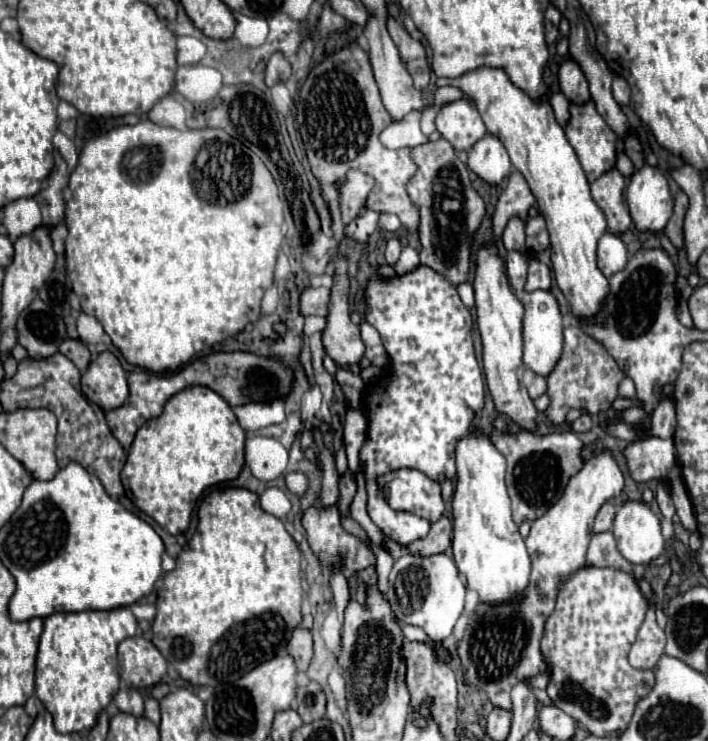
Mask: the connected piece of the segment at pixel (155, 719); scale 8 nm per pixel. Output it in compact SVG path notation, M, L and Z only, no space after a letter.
M146 697L146 699L144 699L144 705L146 705L144 717L150 719L154 725L158 725L158 723L160 723L160 705L158 705L158 699Z

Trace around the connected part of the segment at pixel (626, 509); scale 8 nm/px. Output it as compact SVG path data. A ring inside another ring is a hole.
M628 501L614 517L618 551L634 565L652 563L664 553L660 517L644 501Z

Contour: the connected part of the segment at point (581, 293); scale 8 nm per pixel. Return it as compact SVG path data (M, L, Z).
M486 67L476 69L472 73L466 73L460 79L454 79L452 85L460 87L464 93L468 93L474 99L488 133L498 137L504 143L514 169L522 173L522 177L530 185L530 191L534 193L536 203L538 203L538 211L546 219L546 227L550 233L552 271L554 271L556 283L562 289L564 297L568 299L574 315L592 317L592 313L596 313L596 309L600 309L600 305L604 303L604 293L608 293L608 279L596 267L596 243L606 233L606 217L602 209L594 203L594 199L590 197L590 183L582 171L582 165L574 149L570 147L564 135L564 129L556 123L550 103L532 101L526 93L522 93L518 87L510 83L510 79L506 77L502 69L486 69Z

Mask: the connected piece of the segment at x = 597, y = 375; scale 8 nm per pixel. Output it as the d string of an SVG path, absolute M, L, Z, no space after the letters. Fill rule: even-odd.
M570 325L564 329L562 357L546 379L550 407L544 411L544 415L554 425L560 425L566 423L566 415L570 409L584 409L590 415L604 413L612 409L612 403L618 397L618 383L622 379L624 373L618 369L616 361L608 355L608 351L598 341L592 341L578 325Z

